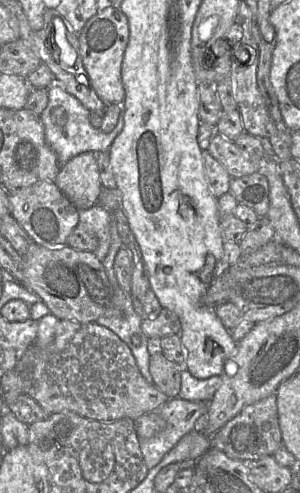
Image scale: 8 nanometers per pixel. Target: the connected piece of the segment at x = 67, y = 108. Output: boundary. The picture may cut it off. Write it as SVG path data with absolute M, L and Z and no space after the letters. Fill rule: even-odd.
M55 82L48 88L48 103L42 111L40 119L44 127L45 140L57 155L61 167L71 158L82 153L108 152L115 138L123 130L123 114L120 115L114 130L109 133L104 133L100 129L93 127L89 116L90 111L58 82ZM56 115L59 115L61 121L55 120Z

